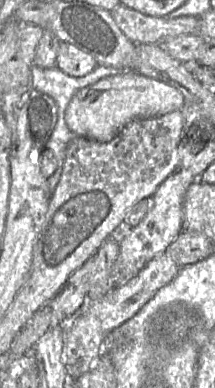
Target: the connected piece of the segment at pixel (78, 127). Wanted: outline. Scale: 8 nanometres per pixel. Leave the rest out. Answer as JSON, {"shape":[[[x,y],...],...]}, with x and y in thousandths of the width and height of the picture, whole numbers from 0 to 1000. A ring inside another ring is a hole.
{"shape":[[[577,183],[363,235],[312,273],[302,314],[353,353],[507,366],[605,314],[847,284],[856,268],[856,247],[805,222],[623,183]]]}

